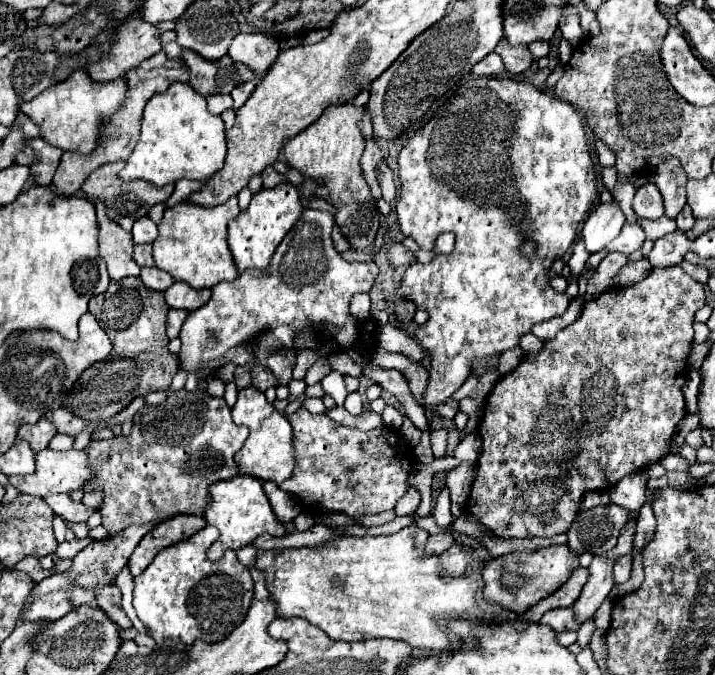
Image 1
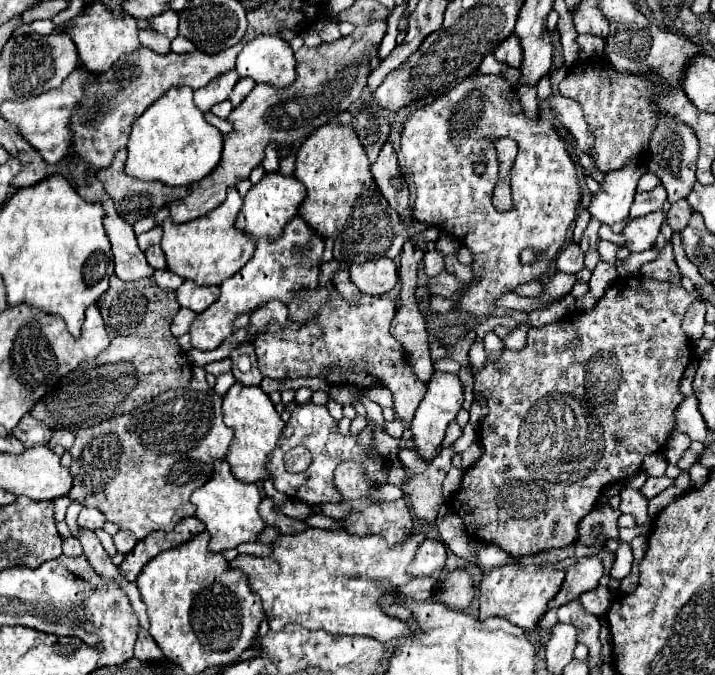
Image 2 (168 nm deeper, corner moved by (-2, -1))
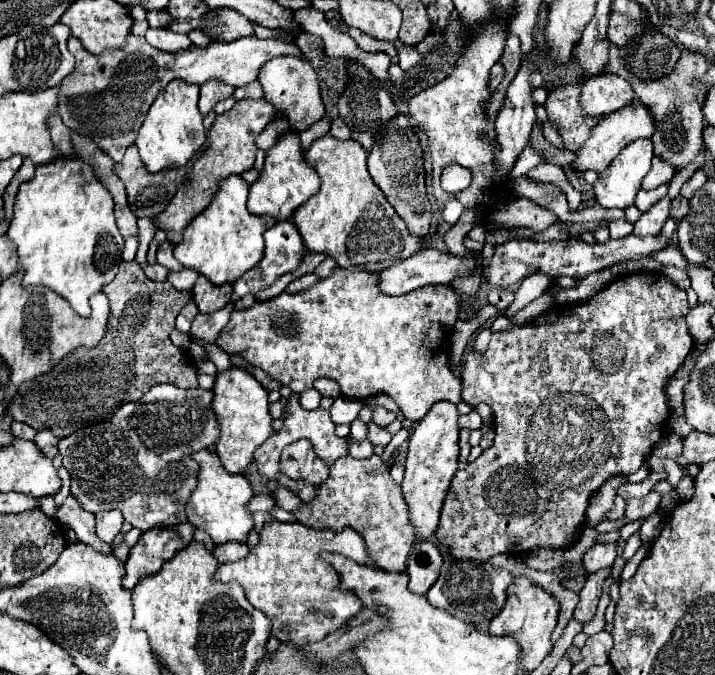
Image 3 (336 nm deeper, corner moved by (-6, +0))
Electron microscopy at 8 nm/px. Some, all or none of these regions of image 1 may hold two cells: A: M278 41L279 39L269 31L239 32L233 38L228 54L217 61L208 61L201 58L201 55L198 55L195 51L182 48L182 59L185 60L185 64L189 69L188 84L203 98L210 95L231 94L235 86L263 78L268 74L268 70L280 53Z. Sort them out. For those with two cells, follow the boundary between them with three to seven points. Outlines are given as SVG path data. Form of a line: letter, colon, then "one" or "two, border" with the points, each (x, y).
A: two, border (227, 54), (236, 62), (245, 65), (257, 78)

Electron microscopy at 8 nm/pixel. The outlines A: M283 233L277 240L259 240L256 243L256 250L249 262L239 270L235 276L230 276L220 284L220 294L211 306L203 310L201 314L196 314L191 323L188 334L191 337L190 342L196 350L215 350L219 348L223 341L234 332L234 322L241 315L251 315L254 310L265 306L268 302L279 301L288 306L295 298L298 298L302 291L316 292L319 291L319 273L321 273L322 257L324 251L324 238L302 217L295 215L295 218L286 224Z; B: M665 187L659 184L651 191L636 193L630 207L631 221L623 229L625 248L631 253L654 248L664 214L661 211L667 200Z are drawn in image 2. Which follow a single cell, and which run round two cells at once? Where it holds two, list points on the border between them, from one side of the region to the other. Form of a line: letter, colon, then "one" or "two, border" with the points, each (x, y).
A: one
B: two, border (660, 211), (652, 211), (632, 219)

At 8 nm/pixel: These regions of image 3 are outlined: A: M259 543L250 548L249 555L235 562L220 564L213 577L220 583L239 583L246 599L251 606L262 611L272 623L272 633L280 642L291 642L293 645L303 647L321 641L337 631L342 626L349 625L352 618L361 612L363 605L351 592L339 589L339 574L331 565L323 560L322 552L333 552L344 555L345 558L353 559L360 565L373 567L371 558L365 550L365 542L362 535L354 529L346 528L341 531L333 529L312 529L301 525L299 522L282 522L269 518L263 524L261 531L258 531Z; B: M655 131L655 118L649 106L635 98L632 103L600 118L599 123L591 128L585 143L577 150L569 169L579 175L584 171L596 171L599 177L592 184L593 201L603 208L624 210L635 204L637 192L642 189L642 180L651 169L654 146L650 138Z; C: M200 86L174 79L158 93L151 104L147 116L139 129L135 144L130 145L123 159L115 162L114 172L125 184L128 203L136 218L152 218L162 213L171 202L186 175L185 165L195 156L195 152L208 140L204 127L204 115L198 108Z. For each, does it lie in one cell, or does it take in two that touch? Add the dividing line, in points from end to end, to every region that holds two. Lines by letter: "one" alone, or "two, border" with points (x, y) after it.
A: one
B: two, border (649, 138), (639, 137), (629, 142), (598, 173)
C: two, border (133, 144), (137, 147), (143, 164), (151, 172), (183, 166)

